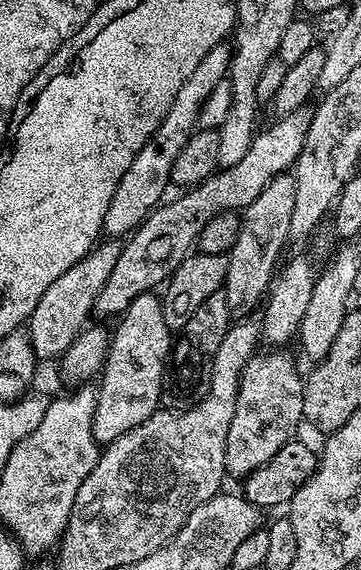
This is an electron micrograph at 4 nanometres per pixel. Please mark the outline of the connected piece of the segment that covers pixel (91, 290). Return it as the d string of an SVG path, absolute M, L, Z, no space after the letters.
M115 237L100 242L92 247L84 259L77 261L73 269L65 269L65 273L61 273L61 277L57 277L57 281L53 281L53 285L45 289L41 301L37 301L37 309L33 309L25 327L31 339L36 360L58 360L67 352L69 345L77 338L79 332L84 330L88 322L86 319L92 318L97 293L105 289L105 281L109 281L109 273L113 273L113 265L117 265L120 246L120 240Z

